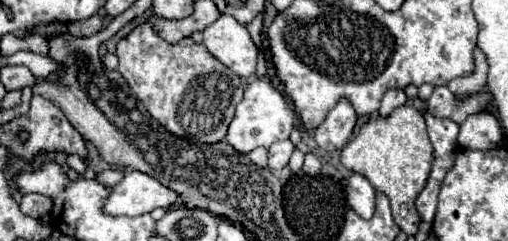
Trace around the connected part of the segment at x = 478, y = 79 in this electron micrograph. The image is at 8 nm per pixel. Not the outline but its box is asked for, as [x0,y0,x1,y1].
[448,49,488,99]

